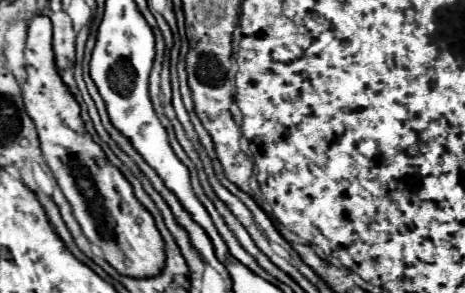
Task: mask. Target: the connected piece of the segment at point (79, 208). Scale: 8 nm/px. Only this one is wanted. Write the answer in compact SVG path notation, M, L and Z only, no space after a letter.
M47 17L31 19L25 61L27 83L23 85L23 101L27 115L37 127L45 163L57 179L63 195L71 203L73 215L79 221L85 237L91 241L91 245L101 249L105 261L121 275L157 275L165 261L163 239L155 227L153 217L135 199L127 179L123 179L119 169L105 159L101 147L85 131L79 117L79 105L57 75L51 49L51 21Z

